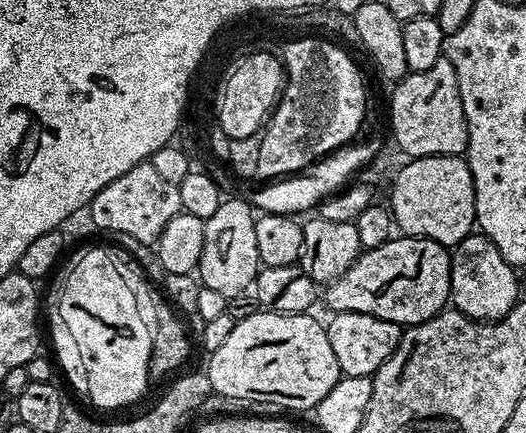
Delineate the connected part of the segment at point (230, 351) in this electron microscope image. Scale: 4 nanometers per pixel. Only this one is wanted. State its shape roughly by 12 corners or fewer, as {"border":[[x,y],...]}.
{"border":[[314,315],[236,320],[205,371],[212,392],[288,413],[341,379]]}

